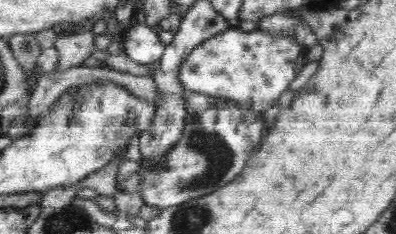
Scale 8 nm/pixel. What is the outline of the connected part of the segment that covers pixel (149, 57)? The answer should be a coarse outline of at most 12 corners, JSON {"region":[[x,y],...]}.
{"region":[[137,18],[123,52],[139,65],[156,62],[166,45]]}

